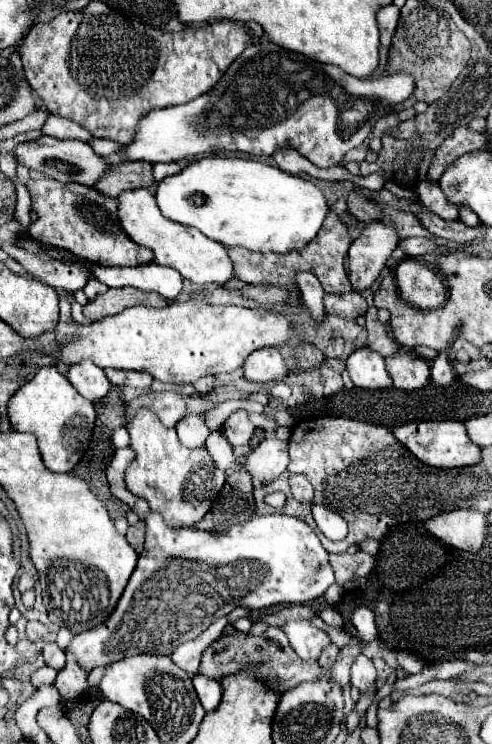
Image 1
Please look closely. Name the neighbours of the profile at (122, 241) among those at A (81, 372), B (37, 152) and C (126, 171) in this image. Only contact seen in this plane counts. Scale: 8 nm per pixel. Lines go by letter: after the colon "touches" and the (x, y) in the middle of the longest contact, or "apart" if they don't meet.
A: apart
B: touches (70, 182)
C: touches (104, 194)

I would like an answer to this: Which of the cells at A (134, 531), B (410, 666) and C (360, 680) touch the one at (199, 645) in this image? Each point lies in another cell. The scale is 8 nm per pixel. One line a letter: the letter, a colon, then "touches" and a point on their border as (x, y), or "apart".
A: apart
B: apart
C: apart

